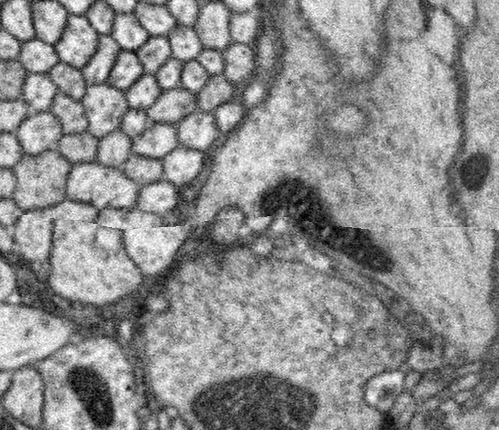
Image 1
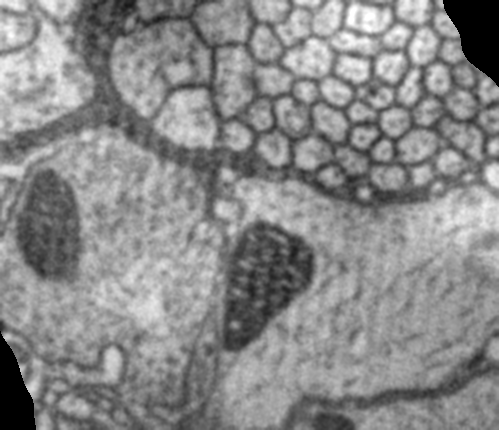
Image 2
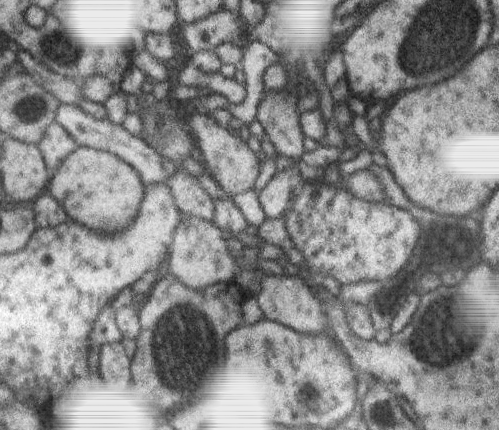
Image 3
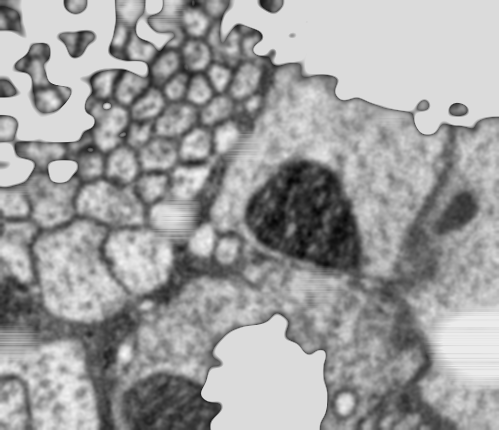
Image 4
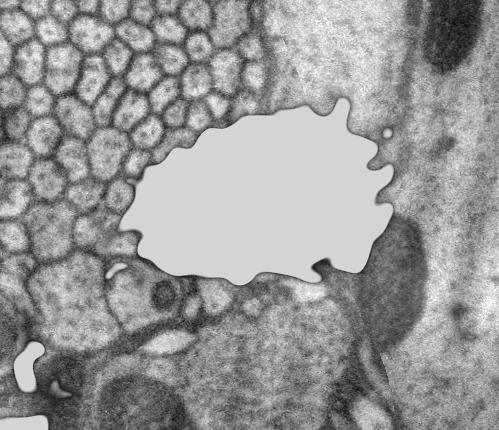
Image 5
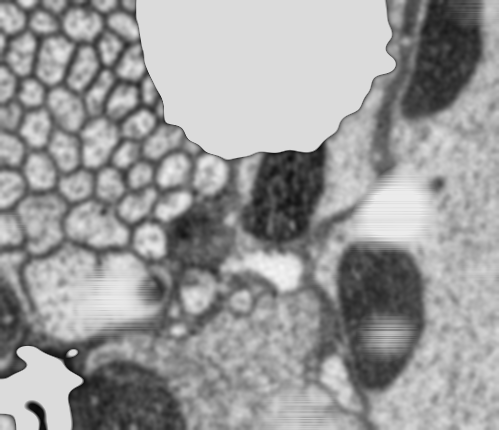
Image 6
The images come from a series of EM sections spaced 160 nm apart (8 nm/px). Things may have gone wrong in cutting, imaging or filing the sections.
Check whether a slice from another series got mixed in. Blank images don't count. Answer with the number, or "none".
3

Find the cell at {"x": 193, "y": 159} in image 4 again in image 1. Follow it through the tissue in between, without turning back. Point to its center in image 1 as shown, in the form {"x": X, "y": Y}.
{"x": 197, "y": 131}

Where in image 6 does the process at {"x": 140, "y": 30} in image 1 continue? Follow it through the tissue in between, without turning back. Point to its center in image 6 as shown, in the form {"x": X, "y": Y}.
{"x": 137, "y": 62}

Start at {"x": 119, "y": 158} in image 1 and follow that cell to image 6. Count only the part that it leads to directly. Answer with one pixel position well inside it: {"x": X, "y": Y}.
{"x": 111, "y": 184}

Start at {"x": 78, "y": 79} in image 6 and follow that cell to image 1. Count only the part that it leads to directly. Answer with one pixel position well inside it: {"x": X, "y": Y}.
{"x": 80, "y": 42}

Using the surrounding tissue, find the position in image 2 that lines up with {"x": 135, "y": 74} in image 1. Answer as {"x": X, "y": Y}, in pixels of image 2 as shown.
{"x": 357, "y": 82}

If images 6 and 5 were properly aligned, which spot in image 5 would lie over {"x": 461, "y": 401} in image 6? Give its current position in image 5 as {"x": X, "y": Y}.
{"x": 456, "y": 386}

